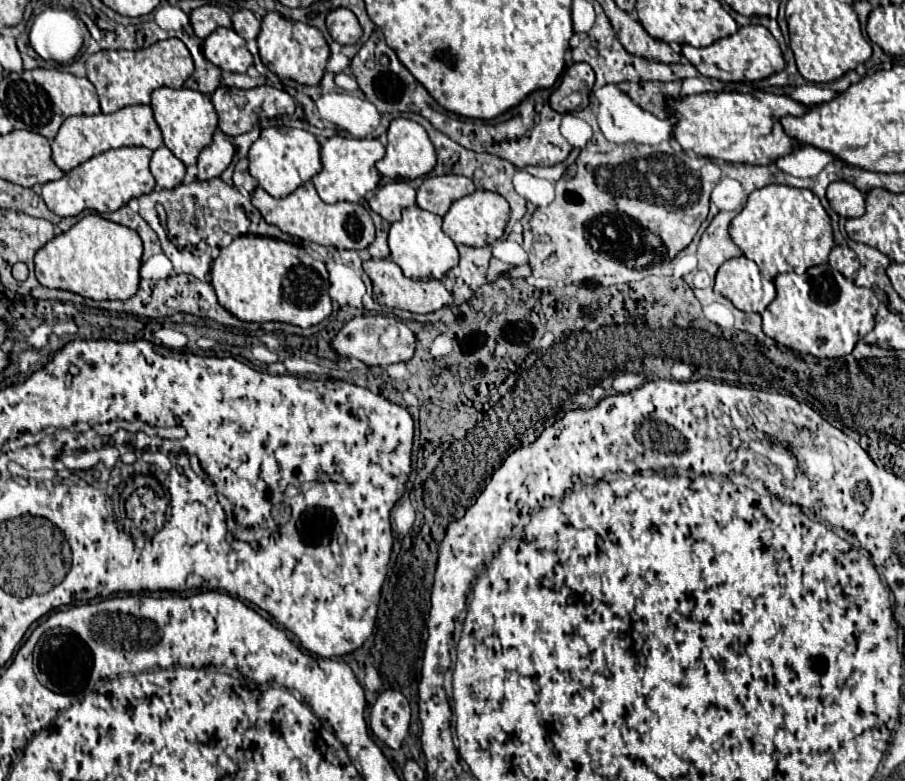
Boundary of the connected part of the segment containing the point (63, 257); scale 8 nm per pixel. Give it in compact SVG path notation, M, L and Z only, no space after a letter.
M91 213L37 251L35 275L43 287L73 291L89 299L129 299L141 281L141 255L143 243L137 231Z

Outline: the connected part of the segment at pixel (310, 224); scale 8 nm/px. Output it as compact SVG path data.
M313 183L301 185L297 191L283 199L273 199L269 193L265 193L261 187L255 189L253 193L253 205L261 211L263 219L271 225L277 225L281 231L299 237L303 241L313 241L325 247L335 247L335 249L365 249L373 243L375 239L375 225L371 215L365 211L363 205L359 203L335 203L327 205L321 201L317 195Z

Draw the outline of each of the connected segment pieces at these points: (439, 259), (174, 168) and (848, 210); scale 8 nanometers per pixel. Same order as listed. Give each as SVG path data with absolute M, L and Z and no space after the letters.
M409 207L403 211L403 219L393 223L389 229L389 249L391 259L401 267L405 277L411 279L441 279L449 269L459 263L459 253L455 243L443 233L441 217L421 207Z
M161 145L159 149L153 151L151 173L159 189L173 189L181 185L185 177L185 165L165 145Z
M835 181L827 187L827 201L841 217L861 217L865 213L863 193L847 181Z

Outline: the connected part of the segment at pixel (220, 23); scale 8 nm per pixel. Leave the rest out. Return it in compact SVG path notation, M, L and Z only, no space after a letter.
M203 5L203 7L197 7L193 13L191 13L191 25L193 25L193 31L199 39L205 39L209 37L217 27L231 27L231 17L221 9L221 7L215 7L215 5Z

